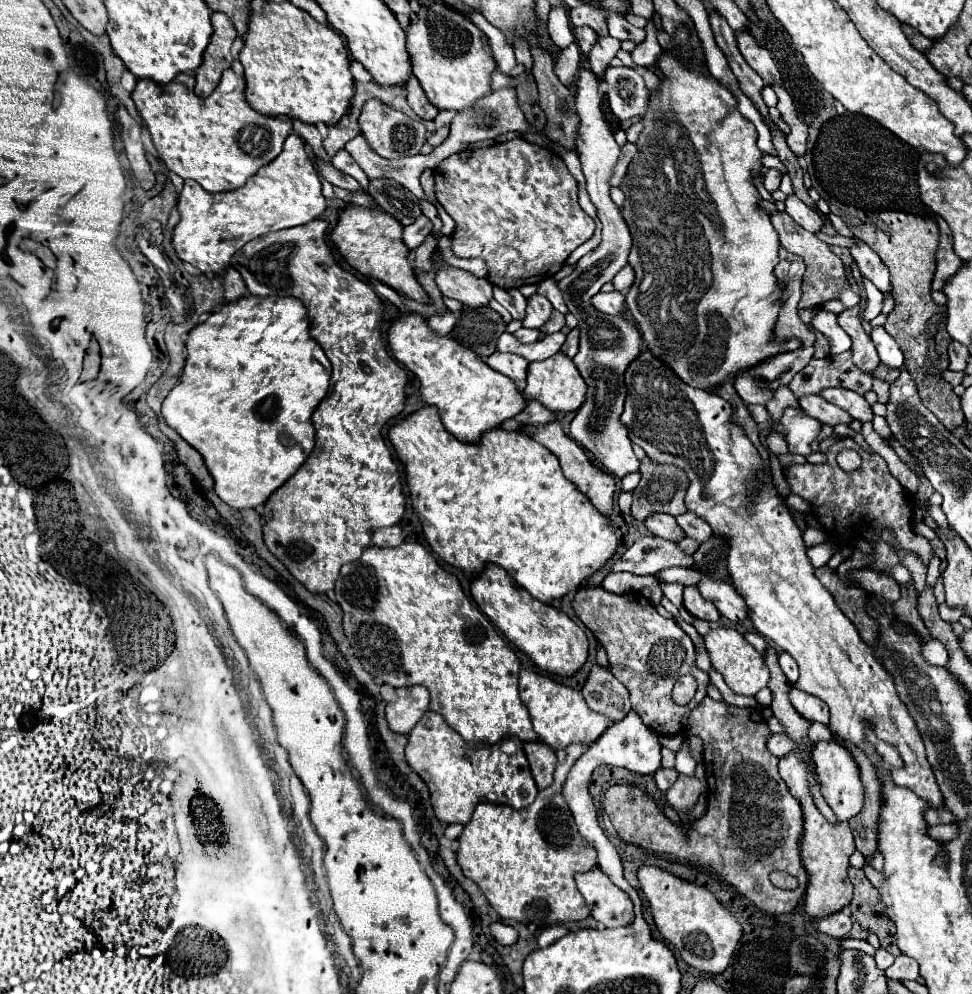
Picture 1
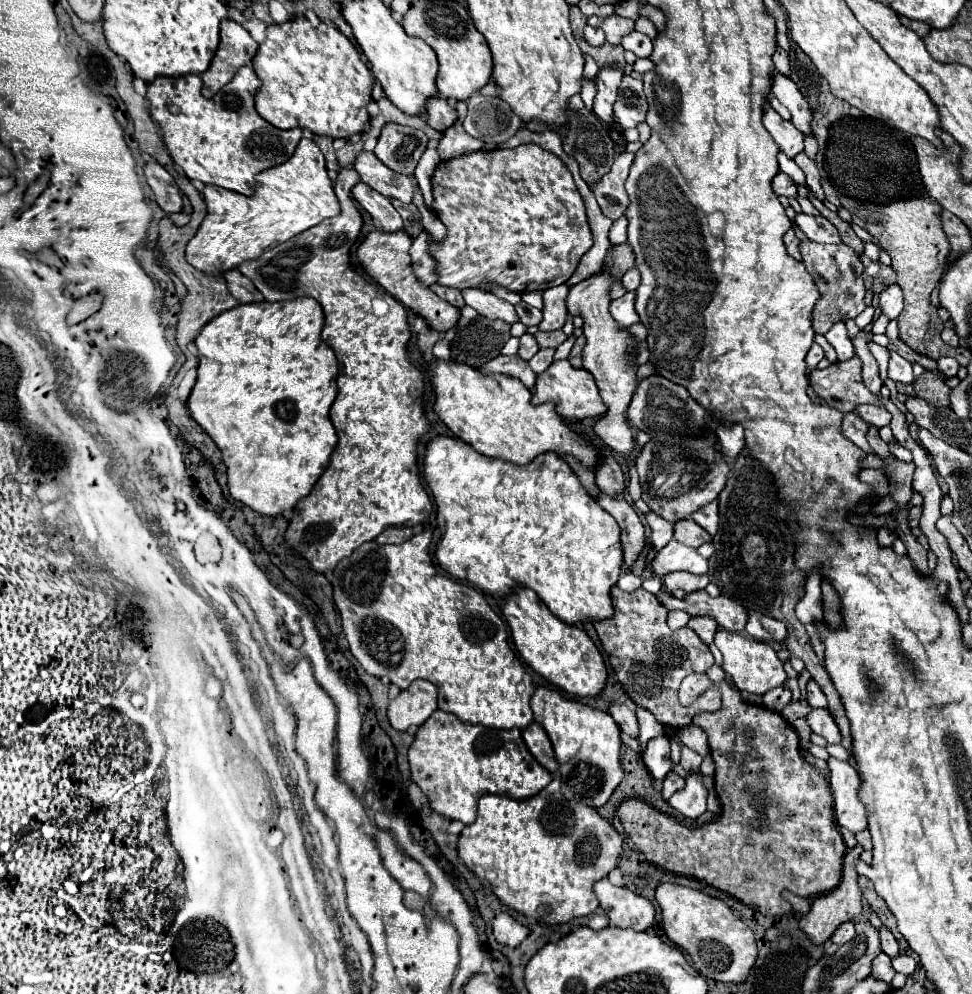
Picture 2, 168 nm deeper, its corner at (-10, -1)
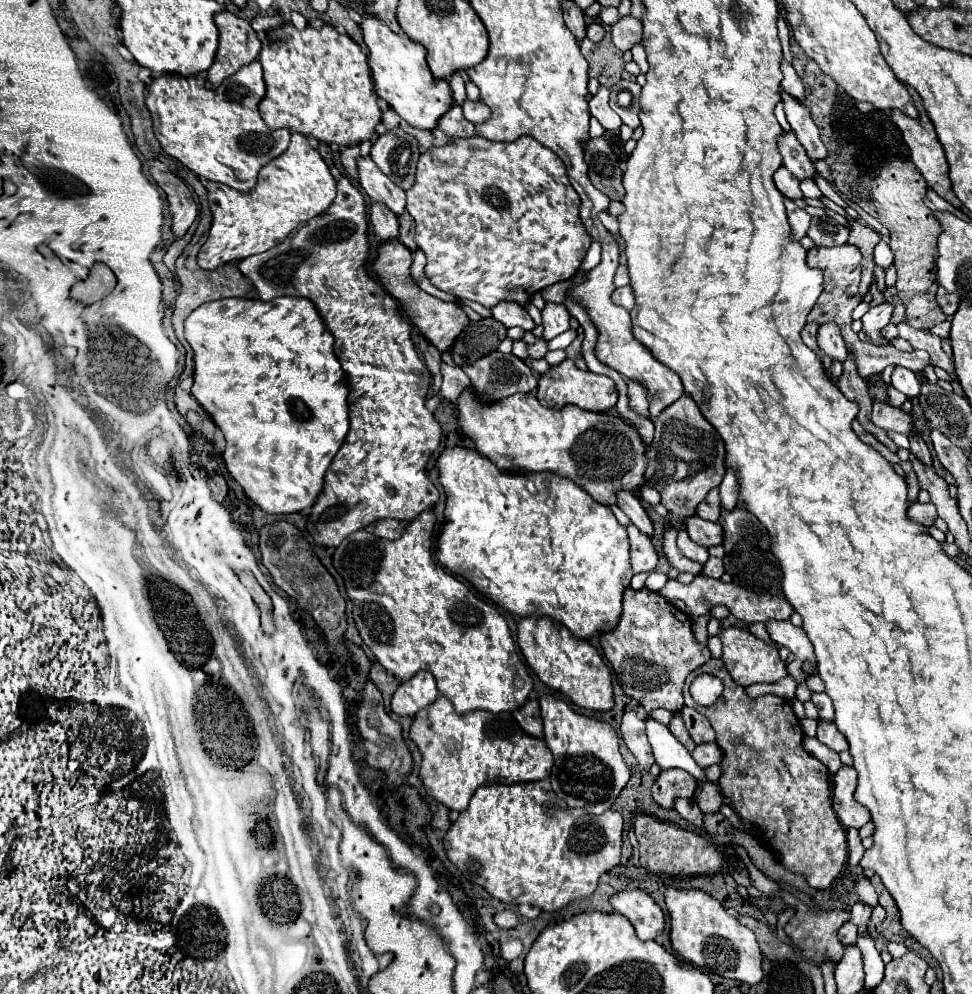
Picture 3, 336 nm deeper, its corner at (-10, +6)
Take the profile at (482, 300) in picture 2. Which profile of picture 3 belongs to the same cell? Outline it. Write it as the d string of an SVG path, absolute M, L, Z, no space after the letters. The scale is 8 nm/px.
M499 302L495 304L495 308L491 308L491 316L499 322L503 322L507 328L511 326L521 326L527 332L531 332L535 328L533 318L525 312L523 306L515 304L515 302Z

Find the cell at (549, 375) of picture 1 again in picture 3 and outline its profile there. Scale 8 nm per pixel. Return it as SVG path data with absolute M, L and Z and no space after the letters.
M563 360L561 364L551 366L545 374L539 376L537 400L547 408L563 408L565 404L575 404L583 410L605 412L605 410L611 410L615 406L617 390L615 390L615 382L609 376L593 374L589 370L579 370L573 364L573 360Z

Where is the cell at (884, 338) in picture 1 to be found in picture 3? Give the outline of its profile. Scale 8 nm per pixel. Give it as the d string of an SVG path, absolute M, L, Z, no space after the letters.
M895 366L893 368L893 374L891 374L891 384L901 390L905 396L919 396L919 380L917 380L917 374L909 368L903 368L903 366Z

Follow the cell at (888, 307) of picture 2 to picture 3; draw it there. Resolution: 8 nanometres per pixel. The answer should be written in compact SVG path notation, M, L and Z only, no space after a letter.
M883 302L875 308L871 308L863 318L863 332L871 338L873 344L887 344L887 340L881 338L881 328L885 328L891 322L891 314L893 314L893 304Z

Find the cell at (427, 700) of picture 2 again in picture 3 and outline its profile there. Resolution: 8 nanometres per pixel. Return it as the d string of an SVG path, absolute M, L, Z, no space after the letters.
M417 672L411 680L401 682L393 694L391 710L397 716L415 716L439 696L435 676L431 672Z

